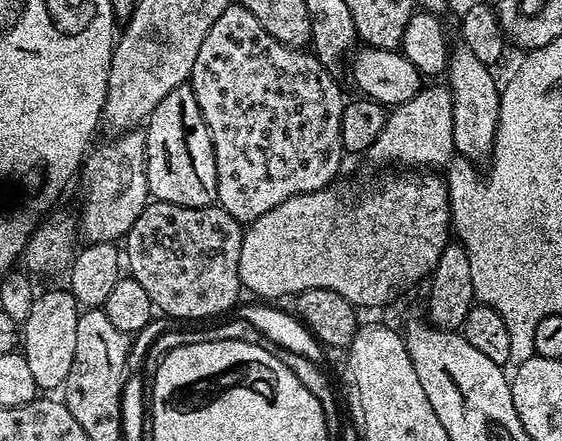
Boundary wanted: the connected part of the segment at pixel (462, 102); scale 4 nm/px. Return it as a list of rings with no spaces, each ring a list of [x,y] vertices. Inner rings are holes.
[[[464,45],[452,48],[447,68],[447,88],[453,99],[451,105],[454,149],[460,158],[468,159],[474,165],[481,165],[493,154],[495,133],[499,125],[499,105],[501,87],[494,72],[483,61],[475,58],[475,53]]]

